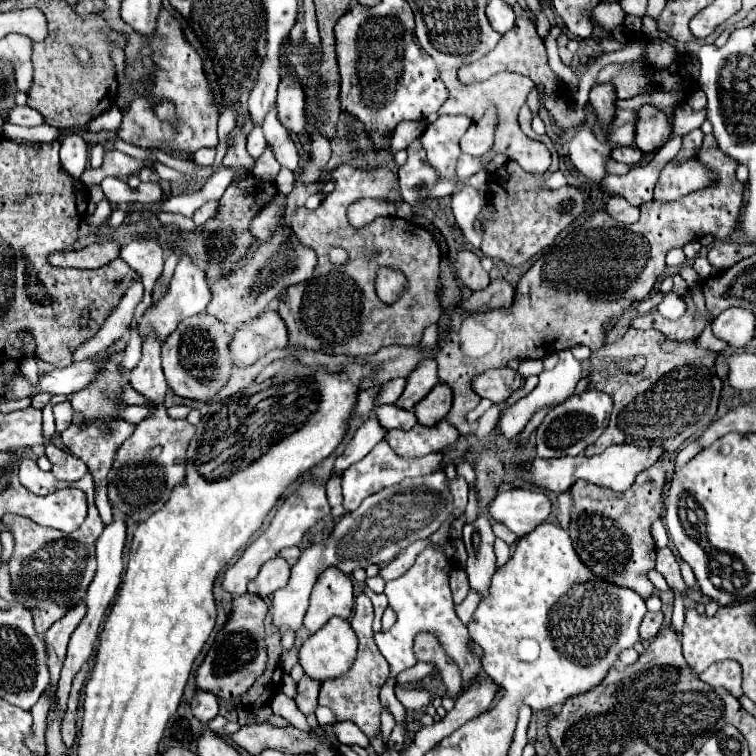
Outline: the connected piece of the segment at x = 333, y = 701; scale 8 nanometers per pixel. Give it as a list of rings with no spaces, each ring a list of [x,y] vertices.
[[[360,593],[356,597],[356,607],[354,607],[354,617],[350,621],[356,637],[358,637],[358,657],[352,665],[352,669],[338,677],[338,679],[330,679],[324,681],[320,685],[320,695],[318,695],[318,705],[328,705],[336,711],[336,715],[340,717],[340,721],[354,721],[362,733],[372,739],[380,733],[380,713],[382,713],[382,705],[378,699],[380,687],[386,683],[390,669],[388,669],[388,661],[380,655],[376,643],[374,643],[374,631],[372,631],[372,619],[374,619],[374,611],[372,611],[372,603],[370,599]]]

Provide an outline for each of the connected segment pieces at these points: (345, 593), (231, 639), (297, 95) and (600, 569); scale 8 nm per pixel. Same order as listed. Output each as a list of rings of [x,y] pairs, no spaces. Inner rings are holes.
[[[336,567],[326,569],[316,581],[310,597],[310,607],[304,615],[304,629],[314,635],[332,617],[348,619],[354,607],[352,579]]]
[[[244,593],[234,597],[230,619],[218,631],[214,645],[210,647],[202,665],[196,671],[196,689],[214,693],[220,699],[238,699],[254,685],[254,681],[266,669],[266,643],[264,643],[266,611],[268,611],[266,603],[258,595]]]
[[[284,75],[278,87],[278,99],[276,99],[276,109],[278,109],[278,121],[296,135],[302,135],[304,125],[306,125],[306,115],[304,115],[304,91],[300,87],[300,81],[296,75]]]
[[[654,465],[642,471],[632,489],[624,493],[614,493],[612,489],[598,487],[588,481],[576,481],[570,489],[572,513],[568,533],[580,561],[590,567],[596,577],[616,583],[618,587],[628,587],[642,599],[648,599],[654,593],[654,585],[646,577],[648,571],[654,569],[656,559],[656,545],[650,535],[650,527],[664,507],[666,481],[662,465]]]

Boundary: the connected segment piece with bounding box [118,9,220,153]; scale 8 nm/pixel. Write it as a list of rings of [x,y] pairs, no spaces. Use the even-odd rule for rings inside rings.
[[[162,9],[158,15],[158,27],[150,43],[154,51],[154,61],[158,65],[152,93],[156,93],[160,99],[168,99],[176,105],[176,115],[178,115],[178,127],[172,127],[168,123],[162,123],[154,111],[152,111],[152,101],[148,99],[134,99],[130,109],[124,111],[122,127],[118,129],[118,137],[126,139],[126,143],[138,145],[138,147],[160,147],[160,149],[170,149],[170,151],[184,151],[184,153],[194,153],[202,147],[216,147],[218,143],[218,133],[216,133],[216,123],[220,115],[220,105],[212,101],[212,91],[206,81],[204,69],[202,69],[202,59],[198,53],[186,43],[182,29],[178,27],[178,21]]]

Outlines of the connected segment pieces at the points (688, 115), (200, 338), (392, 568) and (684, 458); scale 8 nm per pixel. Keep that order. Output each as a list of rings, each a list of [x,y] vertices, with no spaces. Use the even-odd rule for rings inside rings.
[[[680,103],[680,105],[676,107],[676,111],[674,111],[674,121],[672,121],[672,127],[674,127],[674,129],[672,129],[670,139],[674,139],[676,135],[686,135],[686,133],[690,133],[692,129],[700,127],[704,119],[706,119],[706,111],[704,111],[704,109],[696,113],[688,103]]]
[[[200,313],[186,319],[162,345],[162,369],[170,389],[192,401],[212,401],[226,385],[232,371],[232,357],[228,349],[230,341],[232,335],[226,333],[224,325],[216,317]]]
[[[426,539],[426,541],[416,541],[416,543],[412,543],[400,557],[396,557],[394,561],[390,561],[390,563],[380,571],[380,575],[382,575],[386,581],[404,575],[404,571],[408,571],[408,567],[416,561],[416,555],[418,555],[424,547],[428,547],[428,539]]]
[[[688,441],[688,445],[682,447],[682,449],[678,451],[678,455],[676,455],[676,467],[678,467],[678,469],[684,467],[684,465],[686,465],[698,451],[700,451],[698,443],[696,443],[696,441]]]

